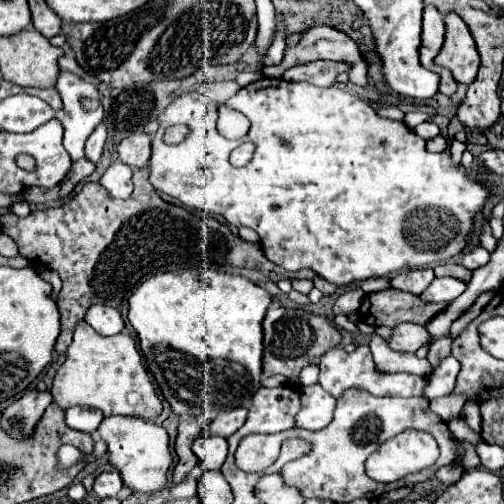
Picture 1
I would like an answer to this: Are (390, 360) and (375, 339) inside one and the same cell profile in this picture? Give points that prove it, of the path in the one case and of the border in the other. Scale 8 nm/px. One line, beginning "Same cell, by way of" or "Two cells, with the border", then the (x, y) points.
Same cell, by way of (379, 349)

